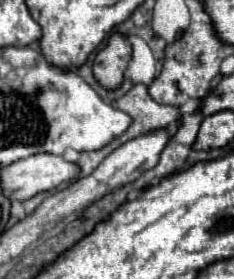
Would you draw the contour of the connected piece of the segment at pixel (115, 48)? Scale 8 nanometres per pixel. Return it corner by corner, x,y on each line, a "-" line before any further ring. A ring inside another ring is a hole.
120,32
112,34
104,50
94,58
94,78
104,88
118,88
124,78
124,70
132,58
132,46
128,38

